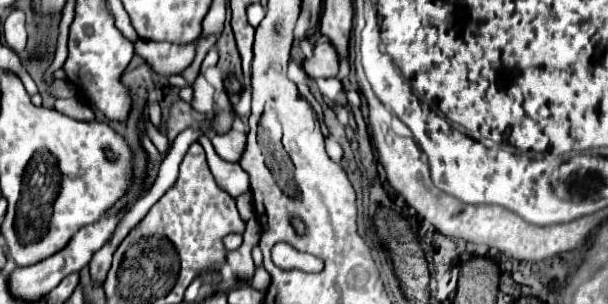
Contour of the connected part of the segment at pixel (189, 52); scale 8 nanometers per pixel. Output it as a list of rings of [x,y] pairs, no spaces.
[[[136,40],[134,52],[160,76],[180,74],[194,60],[194,44],[174,46],[174,44]]]

